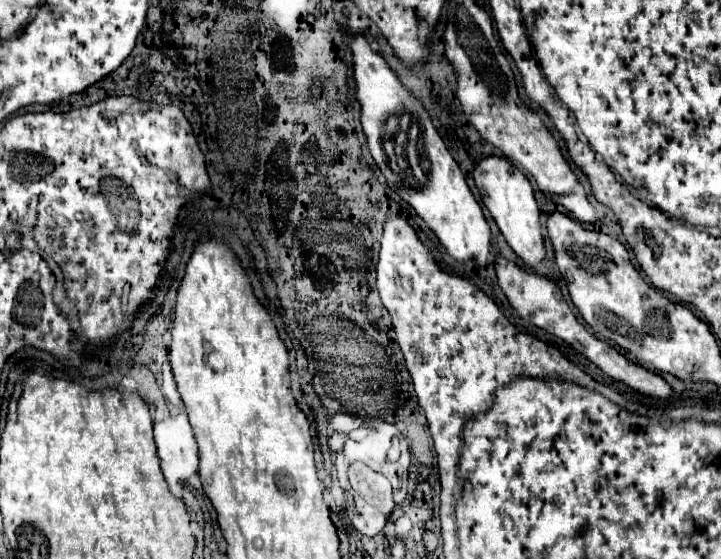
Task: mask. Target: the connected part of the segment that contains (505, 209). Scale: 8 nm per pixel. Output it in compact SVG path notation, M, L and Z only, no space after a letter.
M488 156L488 158L478 160L472 172L472 178L474 178L476 188L480 190L484 206L490 210L492 218L496 220L510 248L526 264L542 262L546 258L546 250L544 250L544 240L542 240L542 230L540 230L540 212L538 212L534 190L528 178L502 156Z

